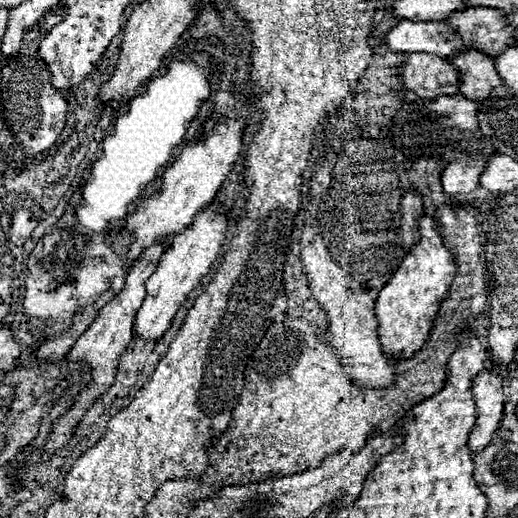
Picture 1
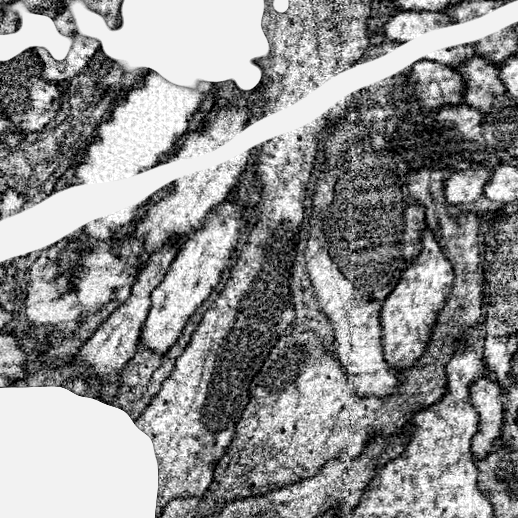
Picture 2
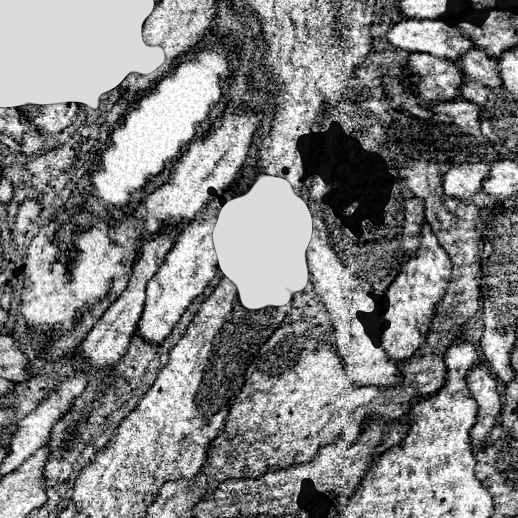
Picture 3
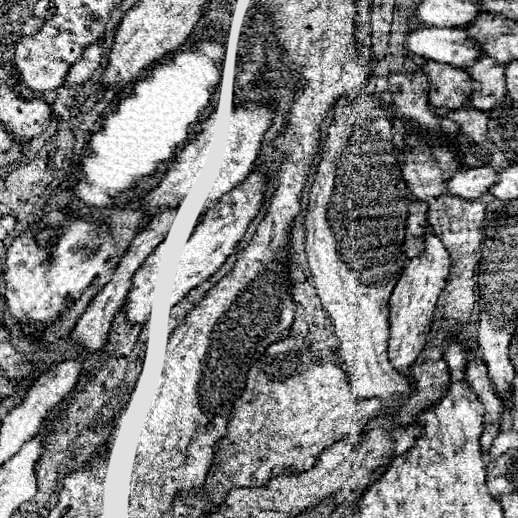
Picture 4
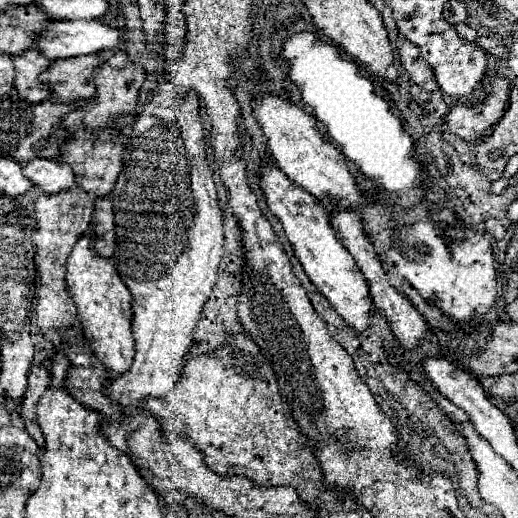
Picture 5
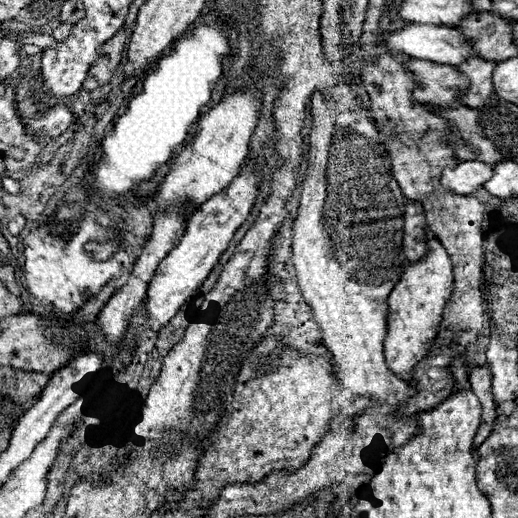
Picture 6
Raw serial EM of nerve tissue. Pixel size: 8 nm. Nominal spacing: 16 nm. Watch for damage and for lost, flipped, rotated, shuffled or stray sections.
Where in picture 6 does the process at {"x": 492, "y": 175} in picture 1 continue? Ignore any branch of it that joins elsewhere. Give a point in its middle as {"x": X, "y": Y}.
{"x": 512, "y": 182}

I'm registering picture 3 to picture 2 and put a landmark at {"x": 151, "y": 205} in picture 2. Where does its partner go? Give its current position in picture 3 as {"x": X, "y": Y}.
{"x": 148, "y": 192}

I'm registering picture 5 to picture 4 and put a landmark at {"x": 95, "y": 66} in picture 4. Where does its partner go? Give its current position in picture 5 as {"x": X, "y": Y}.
{"x": 407, "y": 67}

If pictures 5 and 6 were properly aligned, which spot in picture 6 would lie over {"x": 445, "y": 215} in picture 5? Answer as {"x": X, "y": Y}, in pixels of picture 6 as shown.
{"x": 65, "y": 213}

